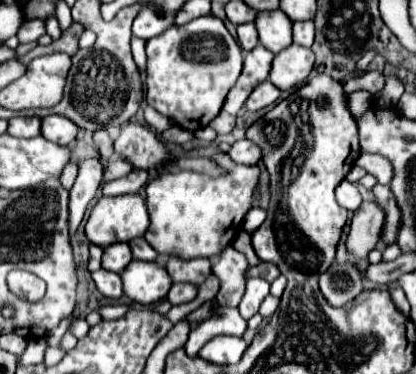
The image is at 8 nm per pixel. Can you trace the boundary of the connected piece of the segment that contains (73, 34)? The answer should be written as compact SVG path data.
M72 23L72 27L70 27L68 31L64 31L62 37L60 37L58 41L52 41L52 43L46 45L46 47L36 45L32 51L28 51L24 57L20 57L20 61L28 65L34 57L48 55L48 53L56 53L56 51L60 51L60 53L68 53L68 55L74 55L74 53L78 51L78 39L80 39L82 31L84 31L84 25L80 25L80 23Z

